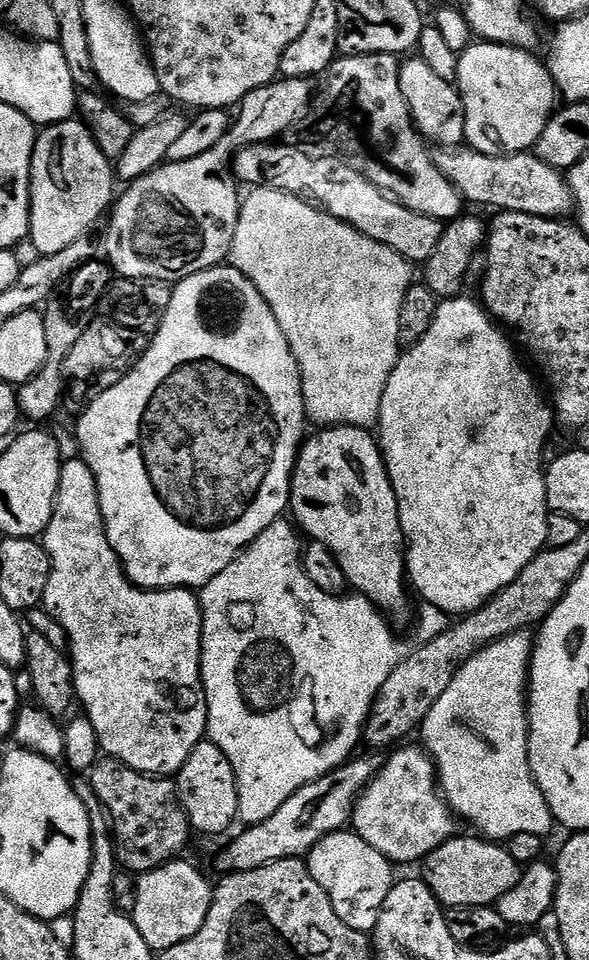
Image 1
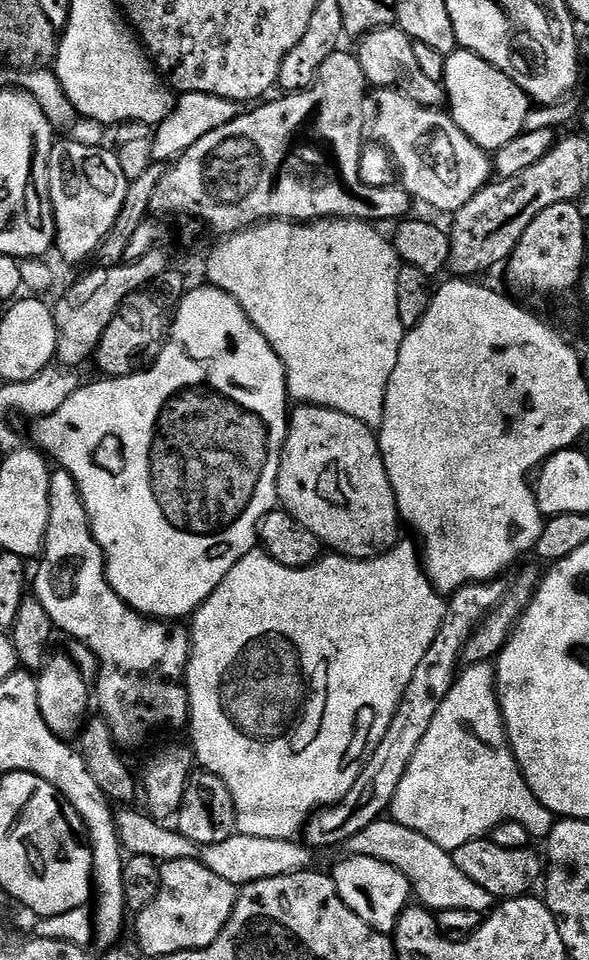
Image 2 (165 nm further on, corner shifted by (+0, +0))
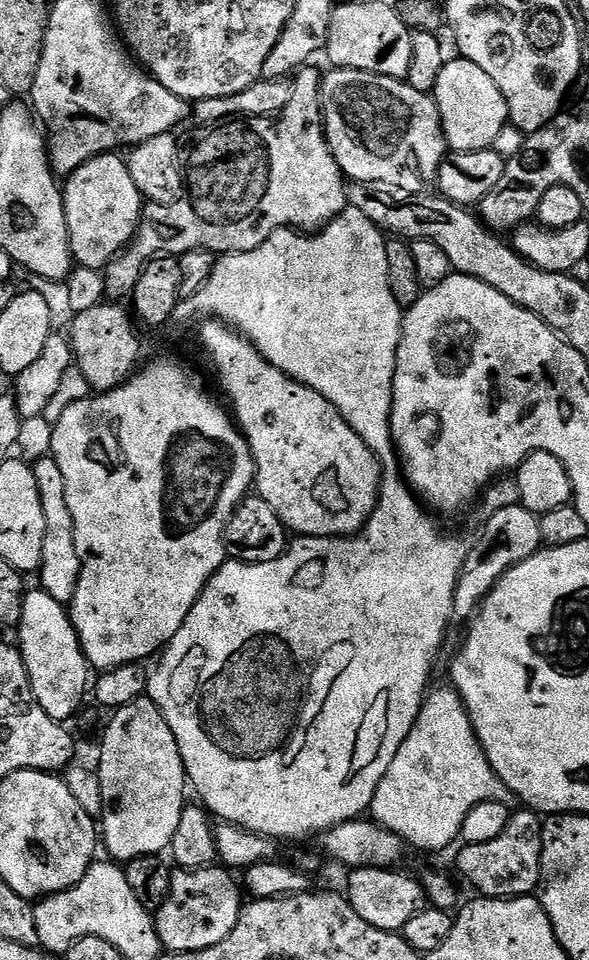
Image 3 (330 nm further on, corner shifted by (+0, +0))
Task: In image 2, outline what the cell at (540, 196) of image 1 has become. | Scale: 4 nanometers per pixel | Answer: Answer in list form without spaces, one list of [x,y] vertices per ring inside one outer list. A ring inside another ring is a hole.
[[[379,89],[376,94],[376,134],[375,139],[389,150],[395,164],[401,186],[413,199],[418,199],[424,204],[436,204],[440,212],[454,214],[474,194],[483,190],[484,185],[489,183],[494,172],[494,164],[489,153],[479,148],[465,132],[453,122],[449,113],[440,112],[441,109],[431,107],[424,108],[406,98],[403,92],[396,89]]]

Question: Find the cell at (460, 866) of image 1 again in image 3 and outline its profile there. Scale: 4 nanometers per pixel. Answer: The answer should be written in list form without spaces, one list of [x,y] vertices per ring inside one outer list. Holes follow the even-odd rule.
[[[520,810],[494,838],[494,842],[464,844],[456,856],[460,872],[484,898],[507,900],[514,896],[530,896],[539,889],[542,870],[542,830],[544,820],[531,810]]]

